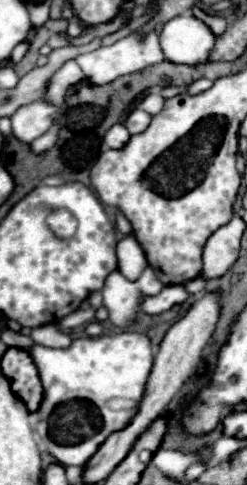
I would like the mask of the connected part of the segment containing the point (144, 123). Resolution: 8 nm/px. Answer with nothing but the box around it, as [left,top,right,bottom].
[126,109,152,135]

